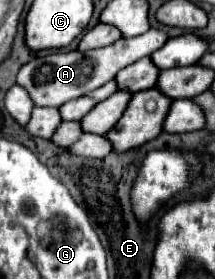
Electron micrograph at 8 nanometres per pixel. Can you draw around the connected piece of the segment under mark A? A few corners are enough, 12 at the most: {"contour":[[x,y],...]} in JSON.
{"contour":[[159,29],[17,73],[35,107],[59,107],[163,47]]}

